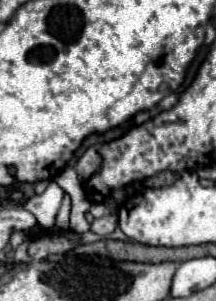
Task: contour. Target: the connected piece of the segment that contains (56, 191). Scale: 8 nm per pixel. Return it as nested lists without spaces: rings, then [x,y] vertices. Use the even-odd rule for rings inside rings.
[[[51,181],[42,194],[23,201],[21,207],[31,211],[35,217],[45,217],[45,227],[49,229],[55,225],[55,215],[60,209],[61,199],[63,199],[63,189],[55,181]]]

